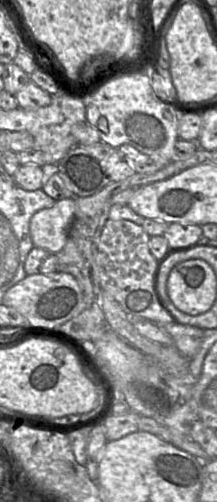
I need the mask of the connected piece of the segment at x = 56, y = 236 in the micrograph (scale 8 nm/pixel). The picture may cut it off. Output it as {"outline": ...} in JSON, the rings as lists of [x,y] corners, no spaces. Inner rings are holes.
{"outline":[[[75,199],[57,200],[55,204],[36,212],[30,220],[30,236],[34,247],[57,254],[66,244],[68,233],[75,217]]]}

